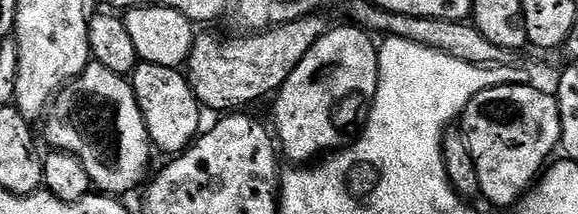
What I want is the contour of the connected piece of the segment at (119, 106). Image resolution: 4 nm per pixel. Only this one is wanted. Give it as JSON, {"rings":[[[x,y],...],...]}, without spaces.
{"rings":[[[94,63],[85,67],[80,77],[74,77],[51,102],[51,108],[45,114],[43,133],[47,136],[50,148],[55,151],[72,153],[81,159],[85,171],[89,171],[92,186],[103,195],[123,195],[139,184],[144,184],[148,176],[147,168],[151,165],[153,146],[151,136],[147,134],[145,119],[141,115],[141,107],[135,98],[130,80],[119,77],[113,71]]]}

